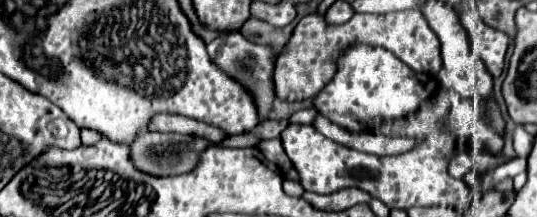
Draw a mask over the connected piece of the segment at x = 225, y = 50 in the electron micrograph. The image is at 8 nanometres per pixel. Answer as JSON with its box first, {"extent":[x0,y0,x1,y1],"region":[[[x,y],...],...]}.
{"extent":[207,32,275,122],"region":[[[231,32],[231,34],[221,34],[215,42],[211,42],[207,46],[209,50],[209,56],[211,60],[223,68],[229,76],[241,80],[241,84],[247,86],[247,90],[253,94],[255,98],[255,104],[259,108],[259,114],[261,114],[261,122],[265,120],[267,112],[271,110],[271,102],[275,98],[275,92],[273,92],[273,82],[271,82],[271,72],[273,72],[273,66],[271,66],[271,52],[265,48],[265,46],[259,46],[255,42],[249,42],[241,32]]]}

